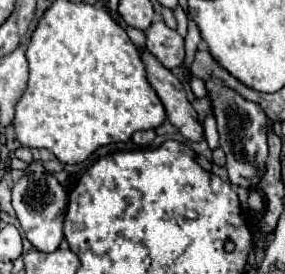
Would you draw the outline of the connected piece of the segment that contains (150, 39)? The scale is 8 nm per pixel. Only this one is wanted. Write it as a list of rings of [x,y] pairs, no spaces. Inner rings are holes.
[[[156,20],[146,28],[146,48],[152,52],[166,68],[176,68],[184,62],[184,40],[182,36],[168,28],[164,20]]]

